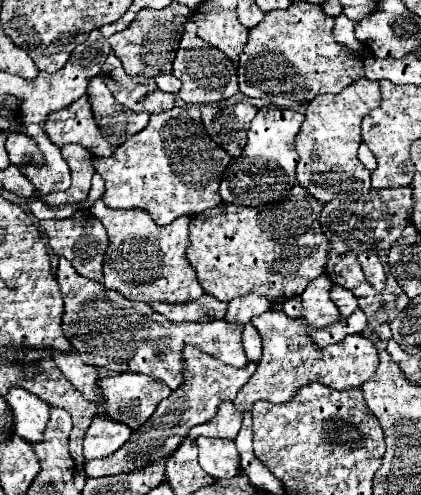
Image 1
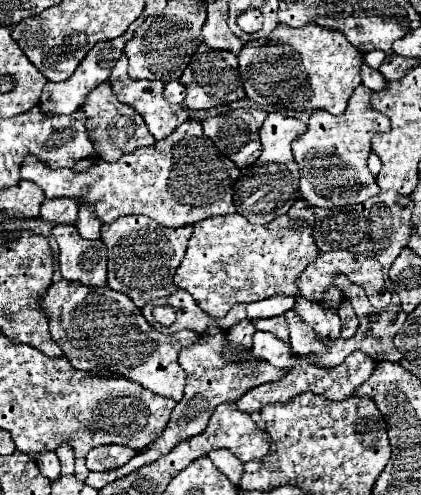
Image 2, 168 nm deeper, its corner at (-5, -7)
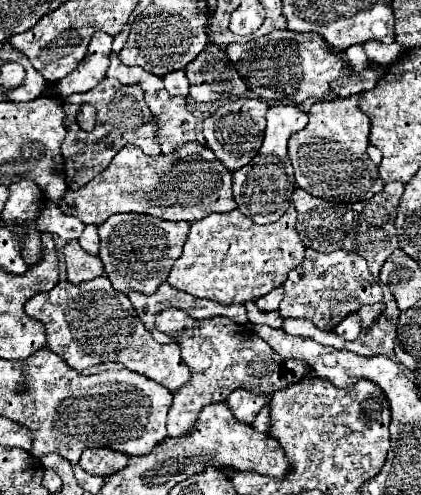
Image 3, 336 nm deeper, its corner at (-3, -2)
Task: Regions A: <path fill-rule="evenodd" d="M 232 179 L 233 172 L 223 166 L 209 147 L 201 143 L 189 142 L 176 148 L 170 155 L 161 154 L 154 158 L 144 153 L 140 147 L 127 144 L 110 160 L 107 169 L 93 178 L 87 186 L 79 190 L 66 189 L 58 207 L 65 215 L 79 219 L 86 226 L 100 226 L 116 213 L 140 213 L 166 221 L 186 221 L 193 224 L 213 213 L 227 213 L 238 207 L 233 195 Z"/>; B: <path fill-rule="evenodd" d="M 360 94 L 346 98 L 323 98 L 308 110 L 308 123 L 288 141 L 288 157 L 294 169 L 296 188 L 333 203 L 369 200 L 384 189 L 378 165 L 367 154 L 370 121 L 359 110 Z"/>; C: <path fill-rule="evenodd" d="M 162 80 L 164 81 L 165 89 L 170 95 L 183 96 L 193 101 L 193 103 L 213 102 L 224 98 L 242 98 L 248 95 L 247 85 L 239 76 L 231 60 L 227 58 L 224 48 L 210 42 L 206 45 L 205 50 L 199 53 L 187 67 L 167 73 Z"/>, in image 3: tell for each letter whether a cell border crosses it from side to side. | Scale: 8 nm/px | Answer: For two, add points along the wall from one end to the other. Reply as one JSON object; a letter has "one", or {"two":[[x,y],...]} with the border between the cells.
{"A":"one","B":"one","C":{"two":[[184,67],[189,84],[188,98]]}}

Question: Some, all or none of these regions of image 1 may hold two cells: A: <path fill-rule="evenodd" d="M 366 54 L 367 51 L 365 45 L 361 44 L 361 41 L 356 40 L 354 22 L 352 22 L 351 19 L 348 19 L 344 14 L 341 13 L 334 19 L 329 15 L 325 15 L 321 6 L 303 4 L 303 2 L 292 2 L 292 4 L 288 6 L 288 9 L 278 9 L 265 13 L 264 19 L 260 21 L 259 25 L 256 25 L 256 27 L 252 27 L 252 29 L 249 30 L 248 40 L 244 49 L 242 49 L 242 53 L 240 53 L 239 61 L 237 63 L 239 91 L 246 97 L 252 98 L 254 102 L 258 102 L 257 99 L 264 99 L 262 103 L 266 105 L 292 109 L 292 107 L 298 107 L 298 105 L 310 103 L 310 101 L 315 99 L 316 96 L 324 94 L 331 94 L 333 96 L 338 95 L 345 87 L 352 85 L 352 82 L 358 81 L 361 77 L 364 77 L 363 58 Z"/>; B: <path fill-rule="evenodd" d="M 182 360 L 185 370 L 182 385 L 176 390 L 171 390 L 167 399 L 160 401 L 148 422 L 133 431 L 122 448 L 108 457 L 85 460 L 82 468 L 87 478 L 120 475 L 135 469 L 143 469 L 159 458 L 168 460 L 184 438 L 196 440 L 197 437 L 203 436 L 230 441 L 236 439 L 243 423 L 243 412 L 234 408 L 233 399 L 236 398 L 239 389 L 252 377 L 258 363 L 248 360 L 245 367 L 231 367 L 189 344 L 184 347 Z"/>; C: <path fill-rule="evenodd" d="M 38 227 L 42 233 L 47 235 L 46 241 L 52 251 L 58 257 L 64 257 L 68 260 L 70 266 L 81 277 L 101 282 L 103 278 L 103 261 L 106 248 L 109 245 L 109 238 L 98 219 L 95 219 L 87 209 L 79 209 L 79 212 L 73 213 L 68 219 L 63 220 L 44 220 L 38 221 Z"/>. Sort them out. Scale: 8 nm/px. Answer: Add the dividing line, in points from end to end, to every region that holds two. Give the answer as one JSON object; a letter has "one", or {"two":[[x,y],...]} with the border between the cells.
{"A":{"two":[[335,19],[332,30],[333,37],[363,57]]},"B":{"two":[[232,401],[222,400],[215,414],[209,420],[196,424],[186,437]]},"C":"one"}

